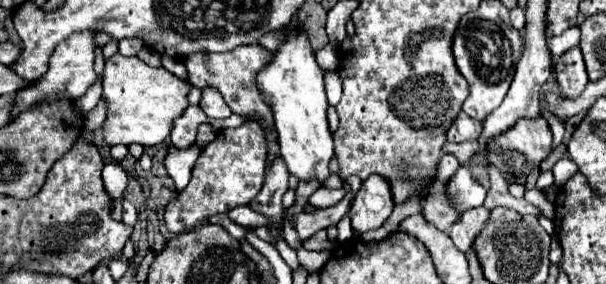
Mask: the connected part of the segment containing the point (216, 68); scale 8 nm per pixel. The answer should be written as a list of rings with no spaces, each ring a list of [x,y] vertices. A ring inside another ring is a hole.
[[[242,45],[238,49],[232,51],[224,51],[224,53],[192,53],[190,57],[184,57],[184,65],[188,71],[188,79],[194,87],[198,89],[206,89],[206,87],[214,87],[216,91],[220,91],[220,95],[224,97],[224,101],[228,103],[228,107],[232,109],[232,113],[238,115],[248,115],[248,113],[256,113],[260,115],[260,125],[262,127],[274,127],[274,117],[270,113],[270,107],[266,105],[264,97],[260,97],[258,93],[258,85],[254,81],[256,71],[262,69],[262,65],[266,65],[272,53],[266,53],[262,47],[258,45]]]

